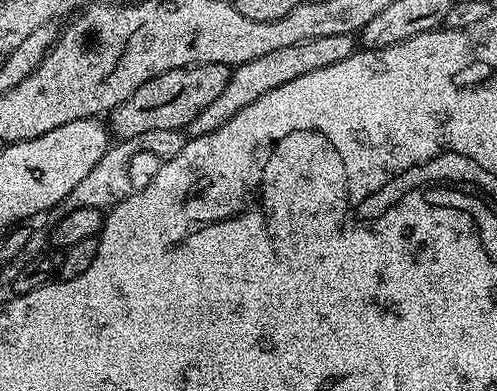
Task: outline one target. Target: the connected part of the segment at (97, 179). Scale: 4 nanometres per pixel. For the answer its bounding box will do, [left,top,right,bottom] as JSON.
[57,130,187,213]

